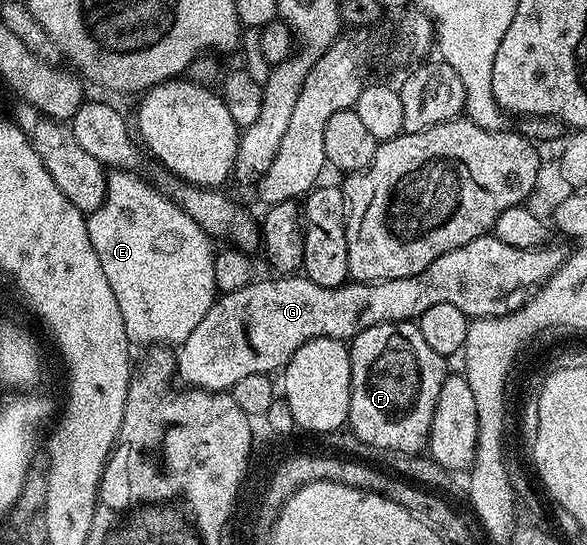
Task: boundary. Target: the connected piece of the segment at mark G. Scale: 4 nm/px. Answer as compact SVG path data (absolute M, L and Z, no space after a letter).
M492 234L472 238L472 242L464 242L464 246L456 246L456 250L448 250L448 254L440 254L432 266L420 270L420 274L408 278L392 278L373 282L347 282L338 288L321 288L316 286L305 274L282 274L278 280L255 279L240 290L223 292L215 299L213 306L204 314L200 326L184 338L184 342L176 348L176 376L183 385L192 388L204 388L208 392L224 392L233 389L240 378L248 374L277 373L285 369L286 363L304 346L304 342L312 342L316 338L332 338L349 342L364 330L381 324L399 324L402 320L417 321L424 310L441 304L456 306L468 318L483 320L489 316L498 316L498 298L508 290L522 286L533 286L535 290L542 287L560 266L566 263L567 249L560 245L547 243L541 248L517 248L508 246L508 242L500 242Z

